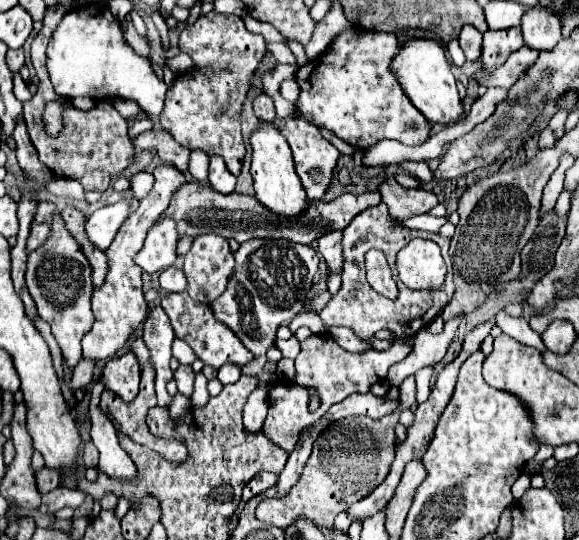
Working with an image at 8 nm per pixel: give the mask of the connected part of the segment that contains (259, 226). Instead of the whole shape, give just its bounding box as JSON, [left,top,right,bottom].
[168,182,380,244]

